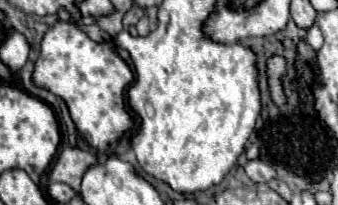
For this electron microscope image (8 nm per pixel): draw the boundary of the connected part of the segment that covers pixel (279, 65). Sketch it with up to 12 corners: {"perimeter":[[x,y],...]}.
{"perimeter":[[282,56],[268,60],[270,92],[276,104],[282,104],[284,92],[280,78],[286,70]]}

